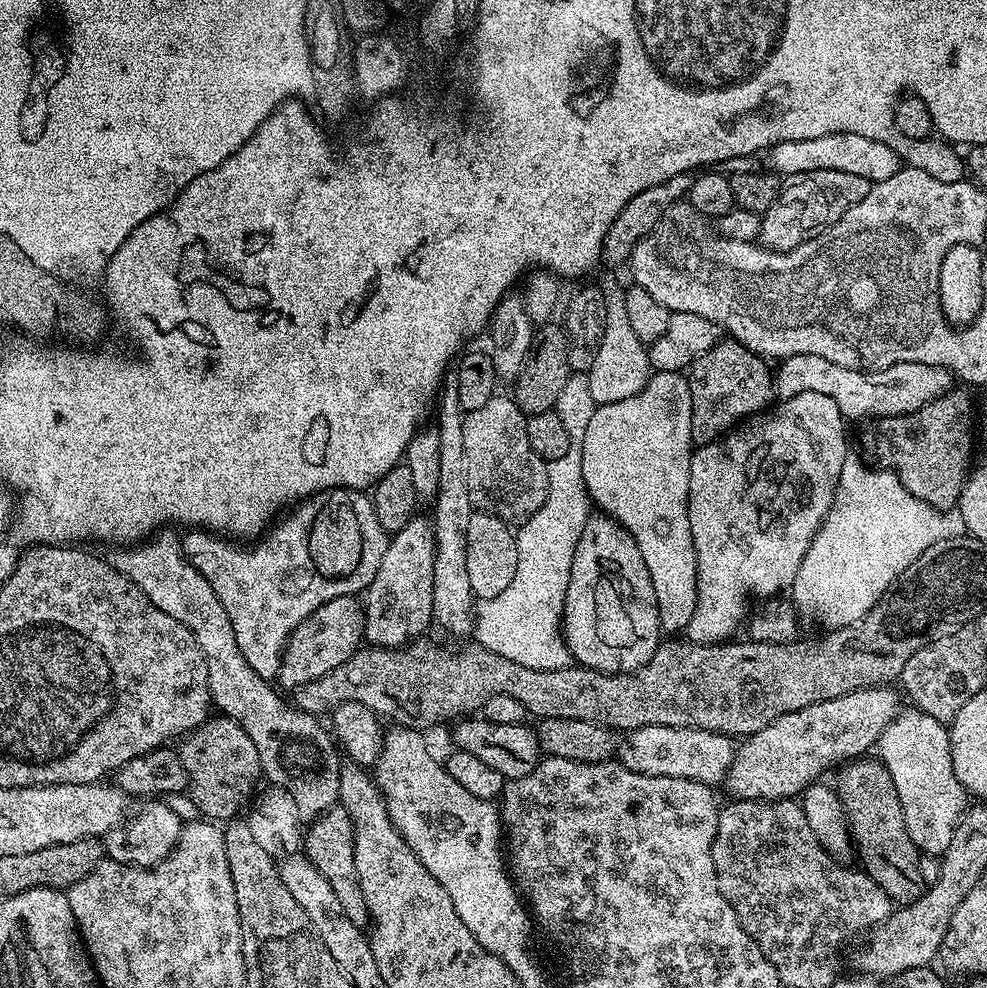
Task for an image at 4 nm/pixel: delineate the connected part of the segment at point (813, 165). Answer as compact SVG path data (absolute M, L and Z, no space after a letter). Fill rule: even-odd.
M822 134L822 138L802 138L773 144L767 156L772 163L769 164L771 171L781 177L810 170L842 170L846 174L858 174L875 182L890 178L890 174L894 174L898 167L898 157L894 150L879 140L862 138L862 134Z

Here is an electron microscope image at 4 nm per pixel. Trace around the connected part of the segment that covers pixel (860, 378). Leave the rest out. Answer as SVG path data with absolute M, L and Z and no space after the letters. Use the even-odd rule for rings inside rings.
M794 354L783 357L779 361L780 369L774 372L774 392L780 400L789 400L798 394L826 394L831 398L834 406L849 421L867 418L879 418L882 416L909 416L914 410L934 402L942 394L953 391L954 377L945 368L938 366L926 366L920 362L898 362L894 366L886 366L882 370L863 372L863 370L850 370L850 366L834 366L834 362L826 358L818 358L818 354Z

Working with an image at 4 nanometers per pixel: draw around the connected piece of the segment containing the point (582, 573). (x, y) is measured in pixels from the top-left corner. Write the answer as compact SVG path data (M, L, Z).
M592 514L584 521L570 566L562 631L564 645L579 667L613 674L638 670L662 642L650 570L642 562L638 542L612 516Z

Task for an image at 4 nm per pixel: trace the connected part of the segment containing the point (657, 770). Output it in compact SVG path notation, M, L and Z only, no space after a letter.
M642 726L623 737L618 744L618 760L624 767L647 776L670 776L720 786L728 775L737 745L733 737L701 728Z

